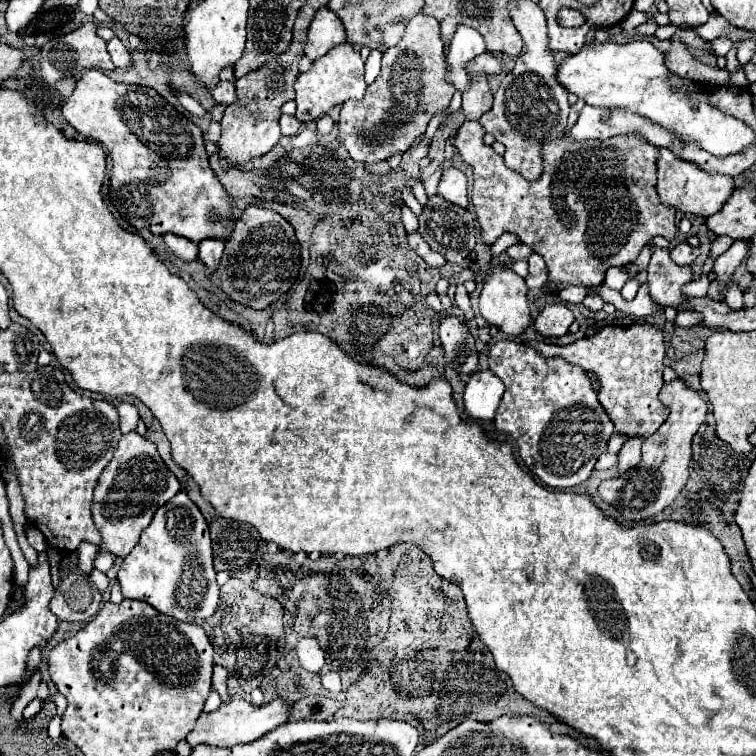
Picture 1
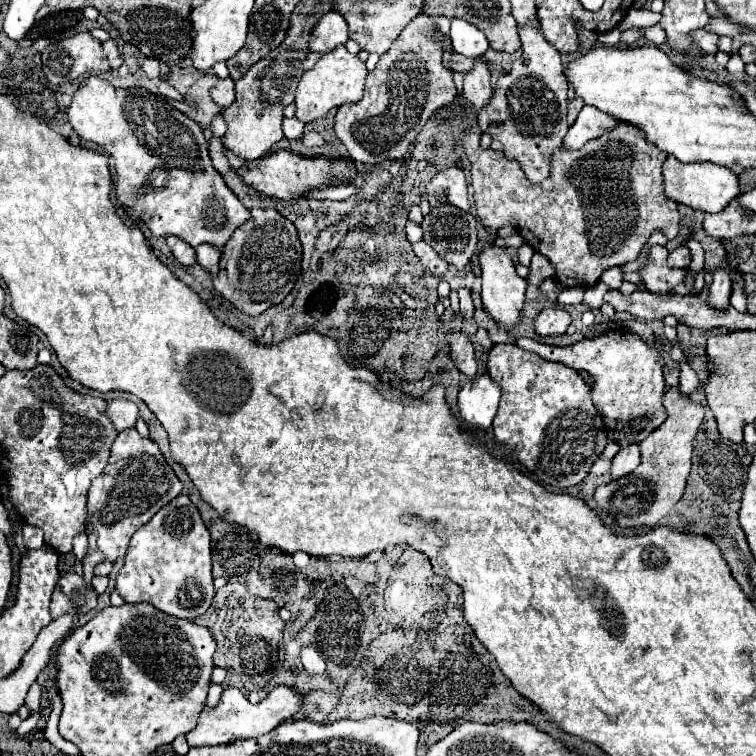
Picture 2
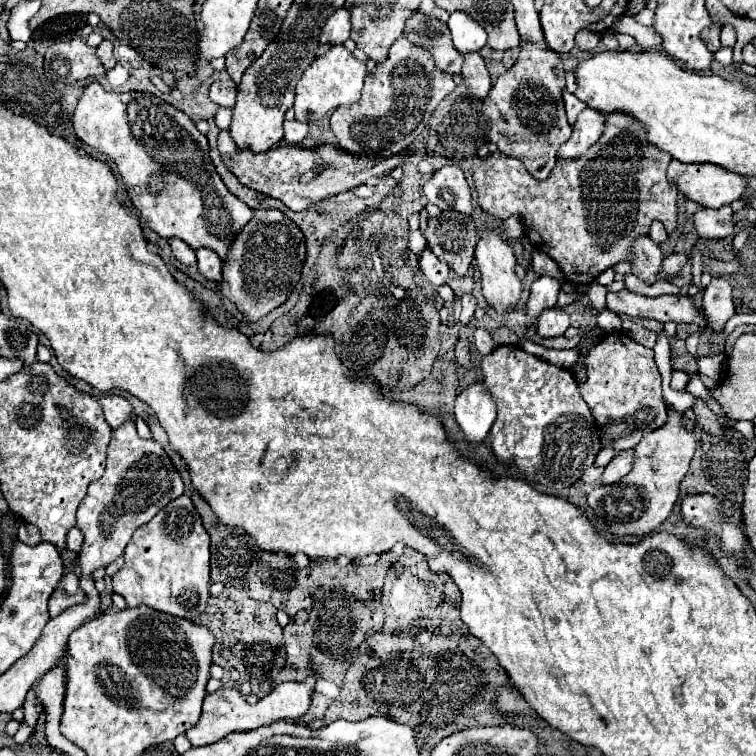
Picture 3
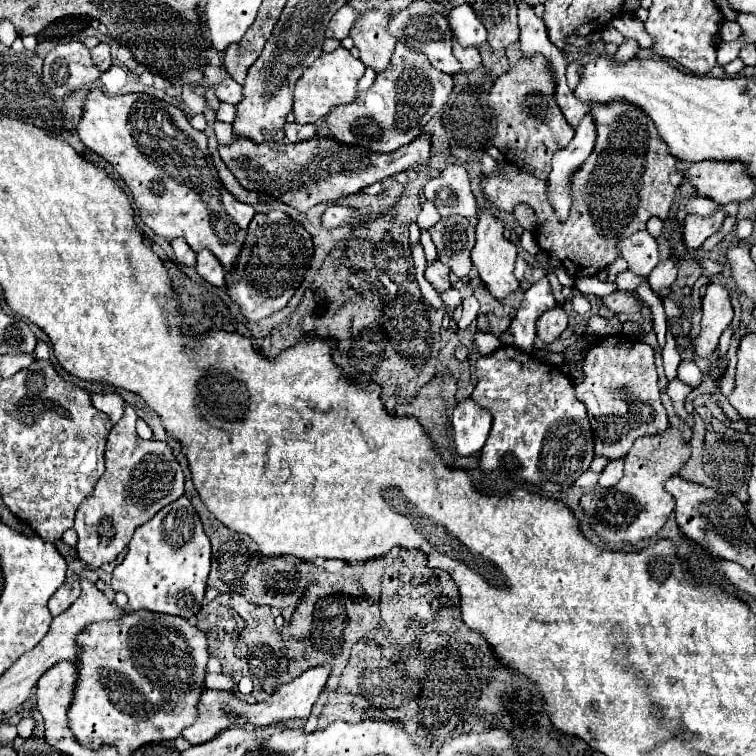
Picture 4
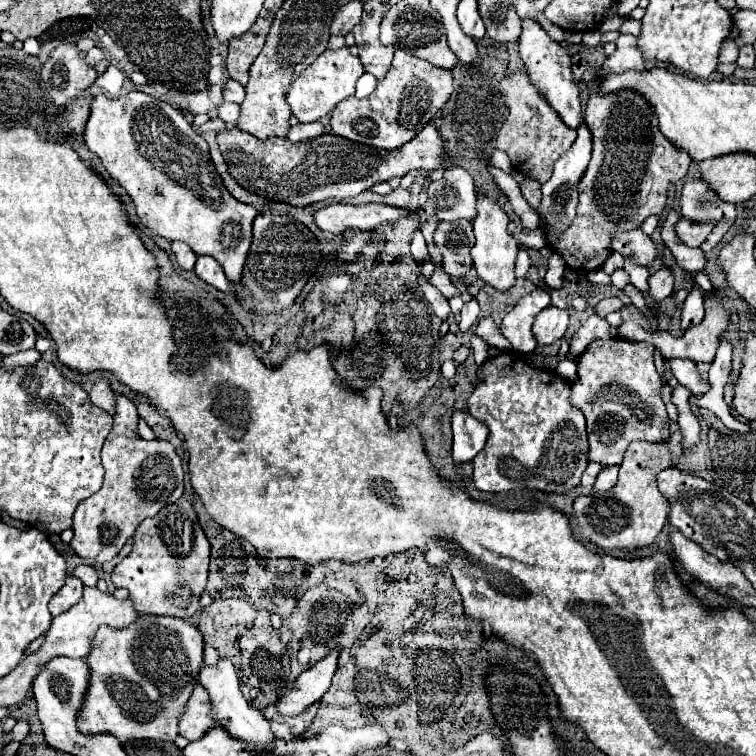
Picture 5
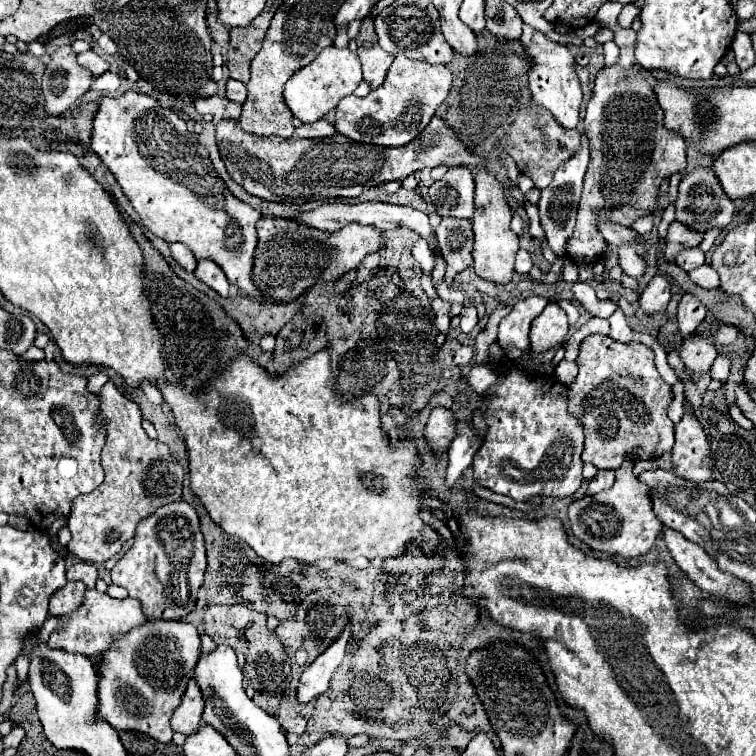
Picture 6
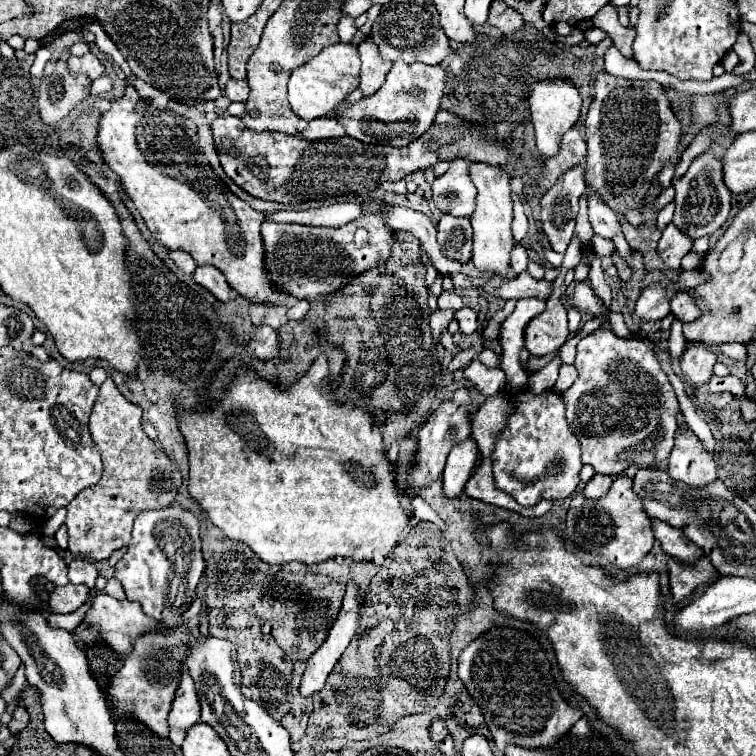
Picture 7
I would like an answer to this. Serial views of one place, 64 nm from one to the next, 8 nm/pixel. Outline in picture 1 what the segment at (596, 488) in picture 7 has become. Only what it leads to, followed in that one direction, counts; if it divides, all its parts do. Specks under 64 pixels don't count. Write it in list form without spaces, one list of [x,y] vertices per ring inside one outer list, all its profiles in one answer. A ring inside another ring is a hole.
[[[640,438],[626,440],[620,454],[618,454],[618,472],[628,472],[630,468],[636,468],[640,464]]]

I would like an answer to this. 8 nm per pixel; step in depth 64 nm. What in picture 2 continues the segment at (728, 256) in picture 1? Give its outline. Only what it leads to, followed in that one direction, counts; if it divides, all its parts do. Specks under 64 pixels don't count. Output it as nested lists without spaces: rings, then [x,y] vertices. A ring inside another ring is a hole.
[[[718,268],[714,272],[714,280],[710,284],[708,290],[708,304],[712,304],[712,308],[720,308],[724,312],[724,308],[730,308],[730,294],[732,294],[732,282],[730,276],[724,268]]]

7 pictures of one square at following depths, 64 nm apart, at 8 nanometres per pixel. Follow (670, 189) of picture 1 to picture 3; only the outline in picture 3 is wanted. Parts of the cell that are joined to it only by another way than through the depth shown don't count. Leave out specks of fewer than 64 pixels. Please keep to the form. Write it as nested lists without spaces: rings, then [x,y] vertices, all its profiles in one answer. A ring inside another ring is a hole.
[[[672,160],[668,166],[668,178],[676,182],[682,194],[706,208],[726,206],[740,200],[748,190],[744,176],[716,164],[684,164]]]

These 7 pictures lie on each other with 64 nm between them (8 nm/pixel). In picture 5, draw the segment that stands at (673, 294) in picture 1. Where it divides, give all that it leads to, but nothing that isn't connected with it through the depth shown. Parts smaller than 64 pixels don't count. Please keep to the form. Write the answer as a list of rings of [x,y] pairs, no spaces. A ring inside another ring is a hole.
[[[638,228],[632,232],[616,232],[616,236],[612,236],[610,244],[612,244],[612,250],[632,256],[634,262],[642,264],[642,266],[650,266],[652,260],[656,258],[654,242],[650,240],[650,236],[646,236]]]

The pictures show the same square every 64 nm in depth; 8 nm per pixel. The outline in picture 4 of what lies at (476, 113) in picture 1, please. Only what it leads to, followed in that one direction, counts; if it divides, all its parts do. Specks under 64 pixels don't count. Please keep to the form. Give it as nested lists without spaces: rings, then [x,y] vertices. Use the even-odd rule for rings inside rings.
[[[452,36],[452,50],[456,54],[456,58],[462,64],[462,70],[474,70],[480,66],[480,54],[476,48],[460,48],[460,44],[456,44],[456,36]]]

